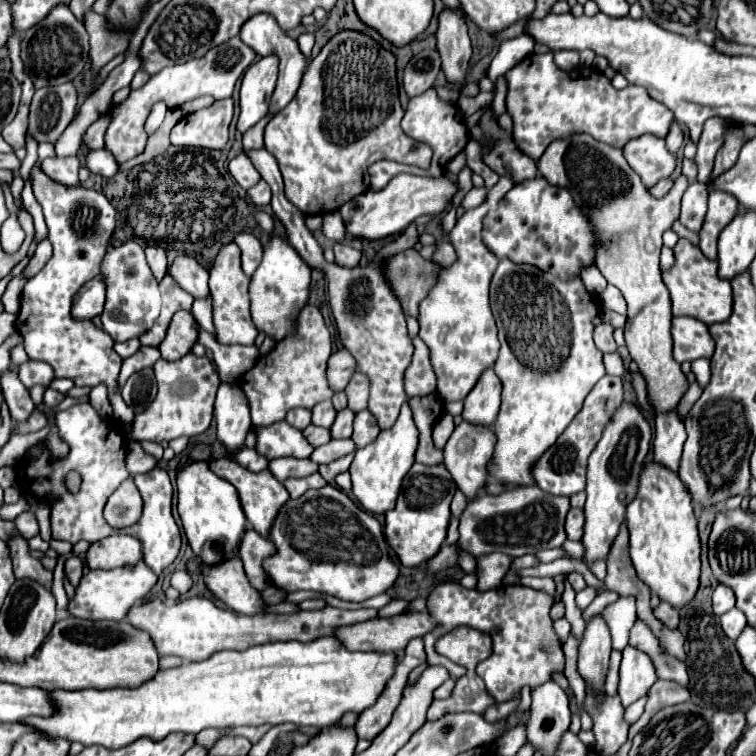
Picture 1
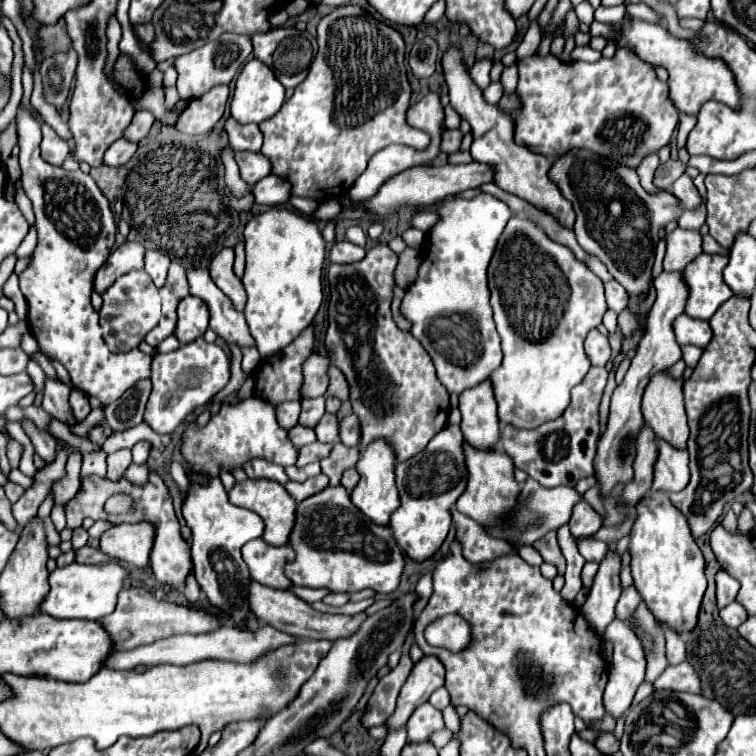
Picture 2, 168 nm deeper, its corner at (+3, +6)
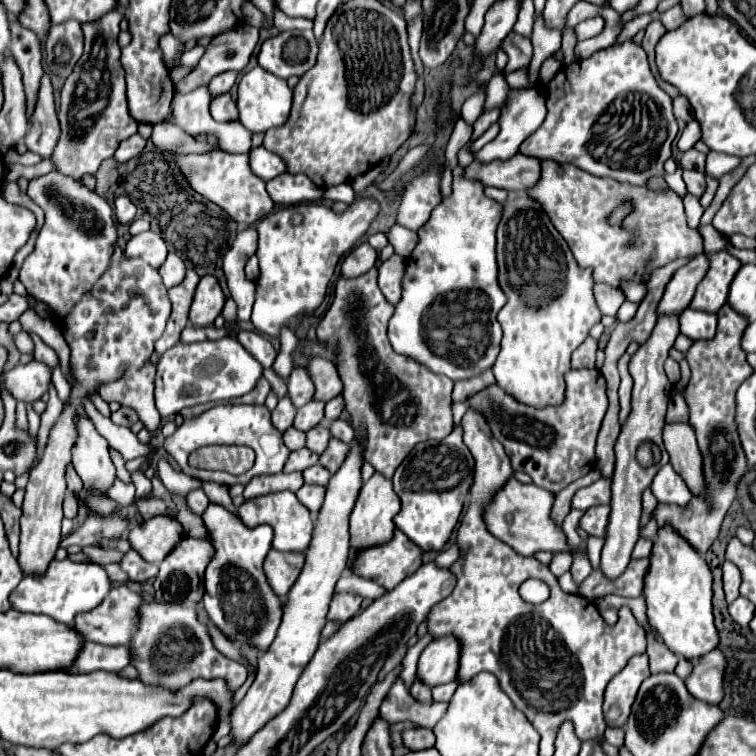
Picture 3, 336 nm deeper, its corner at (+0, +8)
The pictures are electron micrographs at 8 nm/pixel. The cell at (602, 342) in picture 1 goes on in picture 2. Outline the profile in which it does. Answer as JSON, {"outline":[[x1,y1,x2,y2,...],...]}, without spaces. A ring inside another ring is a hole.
{"outline":[[591,330,585,340,587,358,591,360,591,366,605,366,611,358,611,348,607,338,599,330]]}

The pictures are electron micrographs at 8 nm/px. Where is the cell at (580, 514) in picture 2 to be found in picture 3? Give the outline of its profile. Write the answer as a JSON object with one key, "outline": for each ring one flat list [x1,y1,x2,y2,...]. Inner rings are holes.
{"outline":[[592,506,584,512,584,516,580,520,580,528,590,536,604,538,606,526,608,526,608,514,610,514,608,506]]}

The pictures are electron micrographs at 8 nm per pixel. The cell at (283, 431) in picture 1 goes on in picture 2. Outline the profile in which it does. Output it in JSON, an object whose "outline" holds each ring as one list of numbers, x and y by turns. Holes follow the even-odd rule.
{"outline":[[259,396,243,400,235,406,221,404,219,412,203,428,191,422,183,432,181,454,189,462,191,470,215,478,219,478,223,470,243,470,243,466,253,458,263,458,283,468,293,466,297,460,297,448,291,444,287,430,277,424,275,408]]}

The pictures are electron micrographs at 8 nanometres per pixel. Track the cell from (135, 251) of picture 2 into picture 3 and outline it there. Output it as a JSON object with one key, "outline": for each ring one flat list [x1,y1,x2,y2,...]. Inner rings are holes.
{"outline":[[142,232,138,236,132,236,126,244,124,256,132,258,132,256,140,256,140,260,148,262,152,268,158,268,164,258,168,254,168,246,162,240,162,236,158,236,156,232]]}

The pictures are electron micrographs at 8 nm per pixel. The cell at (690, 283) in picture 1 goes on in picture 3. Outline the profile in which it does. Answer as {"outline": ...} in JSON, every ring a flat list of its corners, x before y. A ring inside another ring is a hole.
{"outline":[[714,252,714,254,706,254,706,256,710,260,710,268,708,268,704,280,698,284,694,300,690,302,690,308,714,314,728,300,730,282,736,276,742,262,736,260,734,256,730,256,728,252]]}

